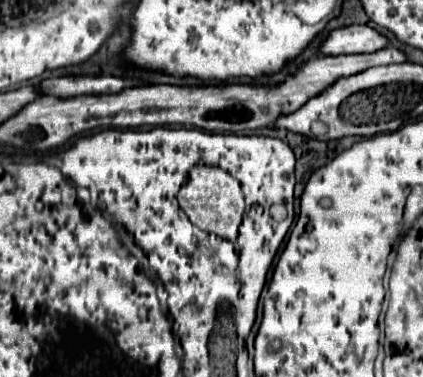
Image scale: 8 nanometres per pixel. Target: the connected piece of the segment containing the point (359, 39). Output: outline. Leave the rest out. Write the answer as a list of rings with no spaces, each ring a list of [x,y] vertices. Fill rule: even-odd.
[[[352,25],[336,29],[322,43],[320,51],[324,55],[342,55],[342,53],[376,53],[388,45],[388,37],[366,25]]]

